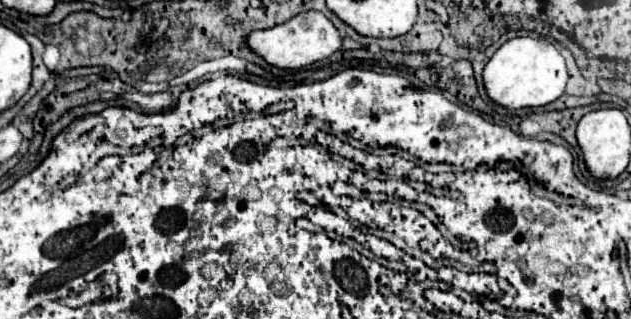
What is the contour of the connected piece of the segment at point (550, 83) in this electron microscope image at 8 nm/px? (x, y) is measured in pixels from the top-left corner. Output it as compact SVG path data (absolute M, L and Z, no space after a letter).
M514 37L508 39L484 67L484 87L488 97L508 109L542 107L556 101L568 81L566 61L560 51L546 39Z

